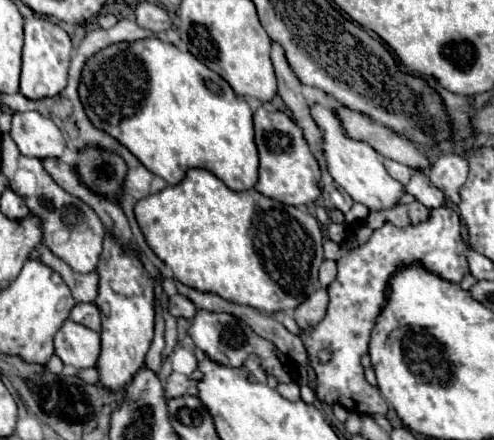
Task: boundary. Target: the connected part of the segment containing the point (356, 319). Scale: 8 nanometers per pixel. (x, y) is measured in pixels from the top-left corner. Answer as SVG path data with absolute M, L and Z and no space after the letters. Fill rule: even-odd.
M451 207L431 209L429 219L417 225L395 227L385 223L381 229L373 231L367 243L351 249L339 261L339 275L327 287L329 291L329 307L325 319L311 331L301 333L301 341L307 349L309 363L317 375L317 397L329 405L343 405L349 411L367 413L367 415L387 415L387 403L377 387L367 383L365 371L361 365L363 353L369 349L371 331L375 327L375 319L383 309L383 301L387 295L389 277L407 265L421 263L427 271L433 271L441 279L459 283L467 269L463 263L463 247L467 245L467 233L461 225L459 215ZM321 347L329 347L333 351L333 359L327 365L321 365L317 353Z

